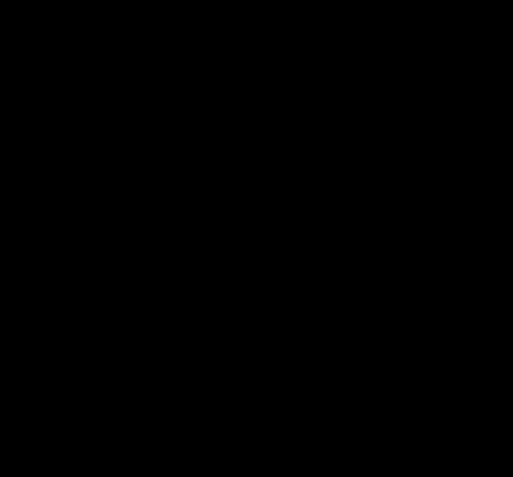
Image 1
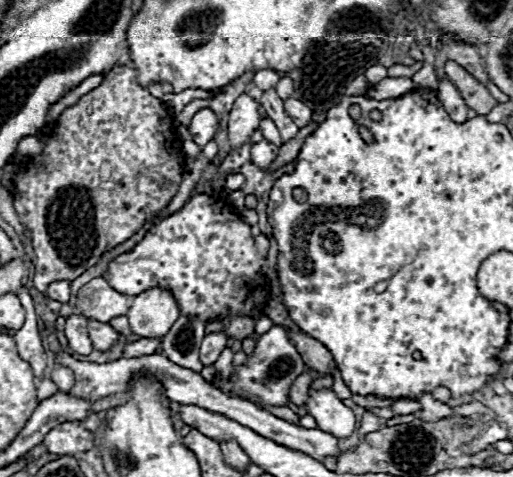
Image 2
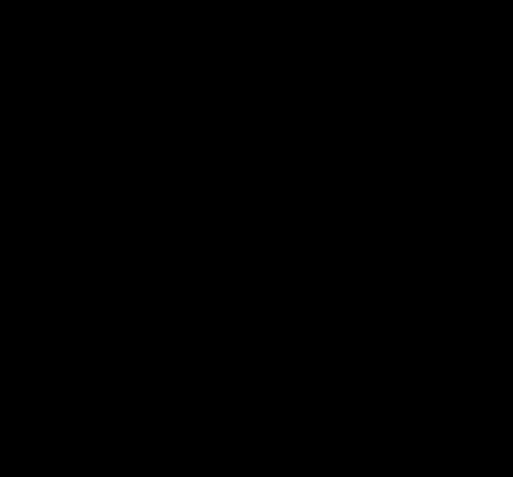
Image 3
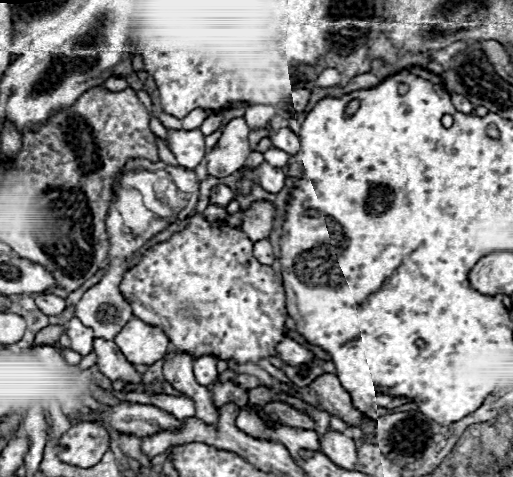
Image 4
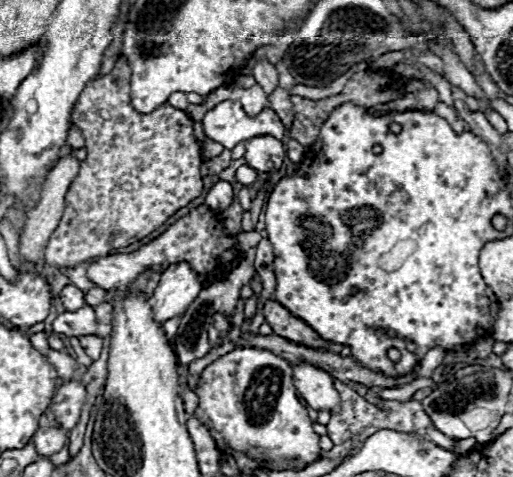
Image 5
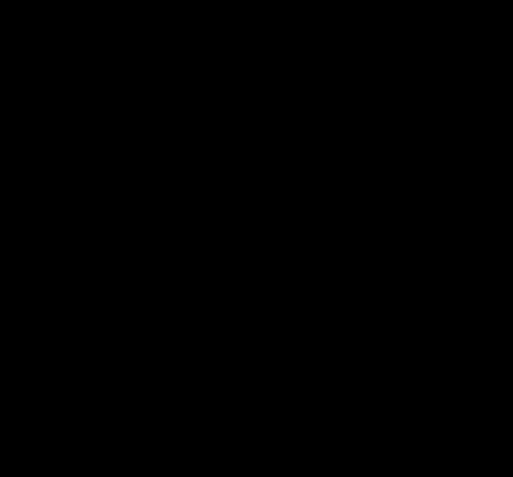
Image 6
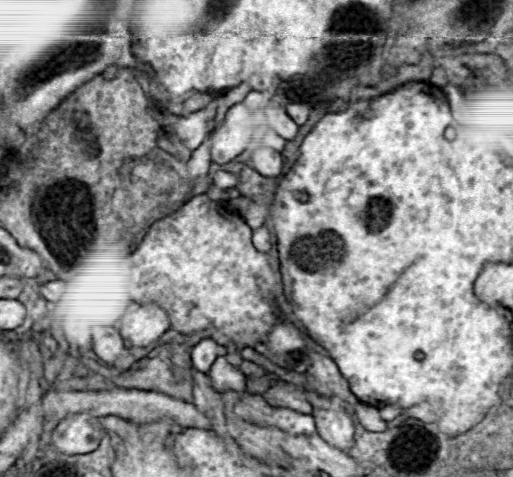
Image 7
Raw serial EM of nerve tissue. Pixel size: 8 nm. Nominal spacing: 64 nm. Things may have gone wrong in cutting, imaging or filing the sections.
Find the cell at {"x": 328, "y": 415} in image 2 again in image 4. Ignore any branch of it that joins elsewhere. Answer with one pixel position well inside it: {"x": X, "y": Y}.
{"x": 337, "y": 446}

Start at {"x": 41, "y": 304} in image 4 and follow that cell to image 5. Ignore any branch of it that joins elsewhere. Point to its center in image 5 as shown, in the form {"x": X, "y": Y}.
{"x": 74, "y": 299}

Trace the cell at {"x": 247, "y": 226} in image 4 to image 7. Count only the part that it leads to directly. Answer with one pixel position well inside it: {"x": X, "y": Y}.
{"x": 255, "y": 218}

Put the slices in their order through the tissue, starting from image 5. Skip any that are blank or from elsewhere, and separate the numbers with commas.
5, 2, 7, 4

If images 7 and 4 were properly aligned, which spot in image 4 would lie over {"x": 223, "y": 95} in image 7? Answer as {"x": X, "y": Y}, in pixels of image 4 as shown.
{"x": 225, "y": 109}

